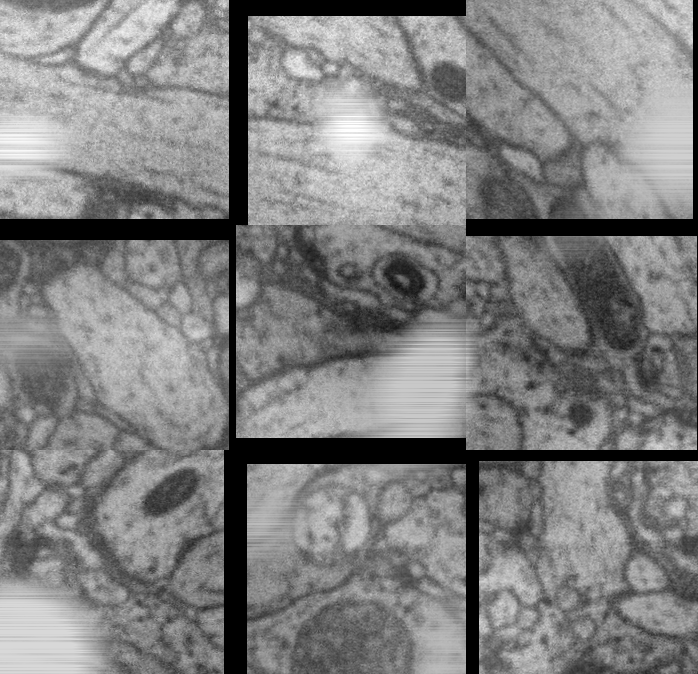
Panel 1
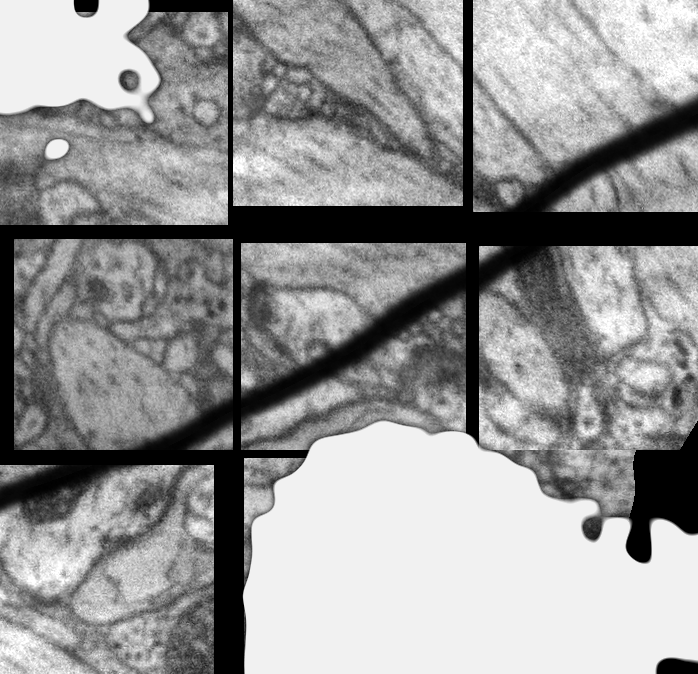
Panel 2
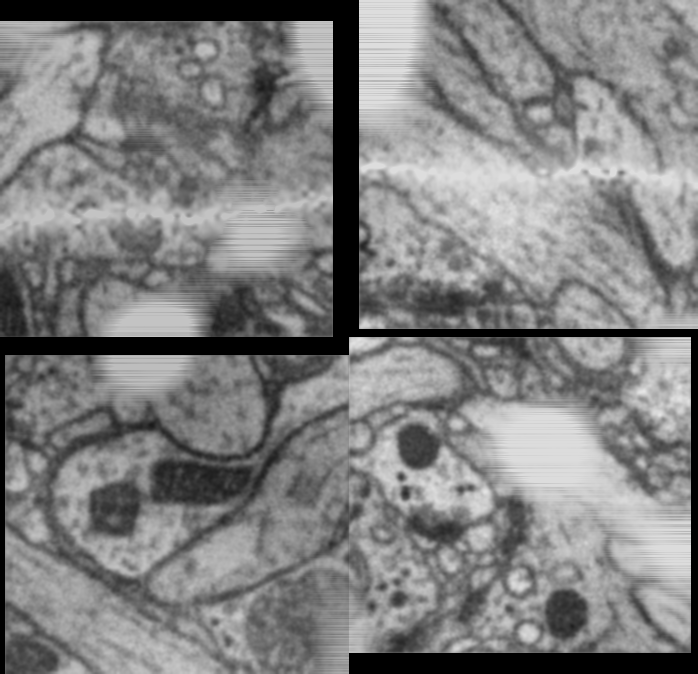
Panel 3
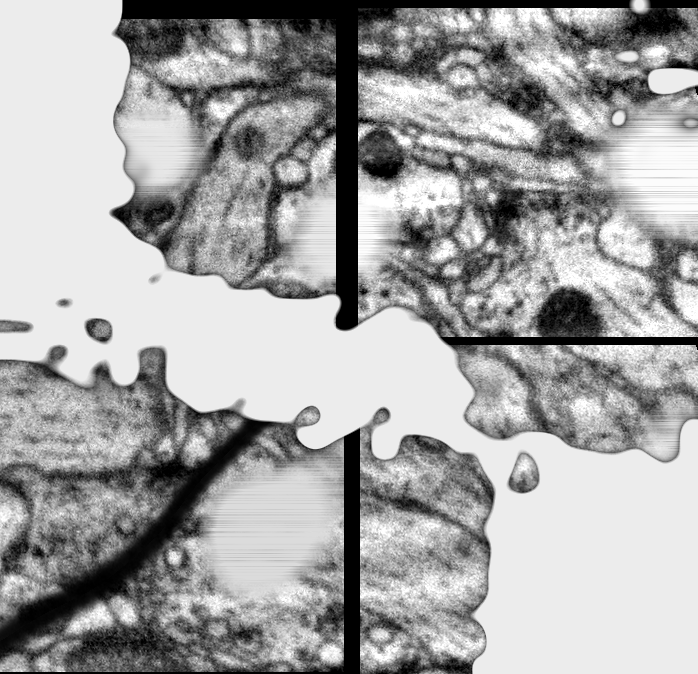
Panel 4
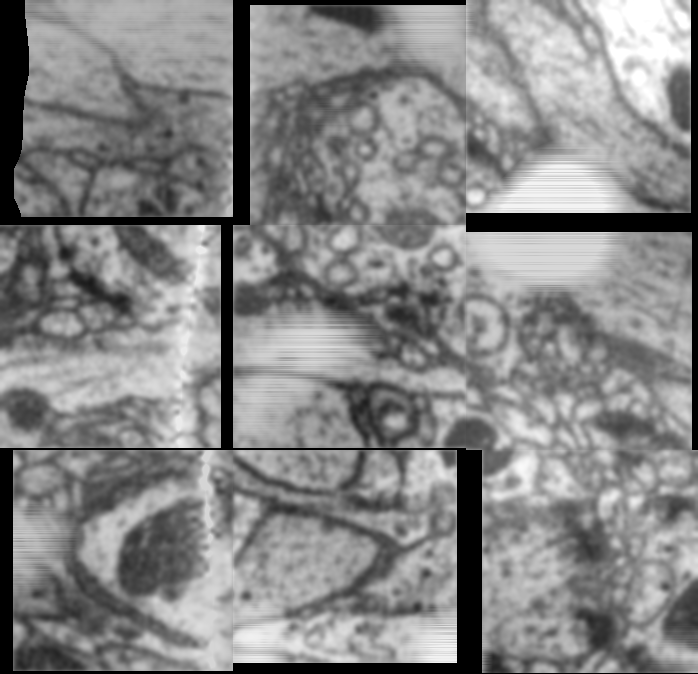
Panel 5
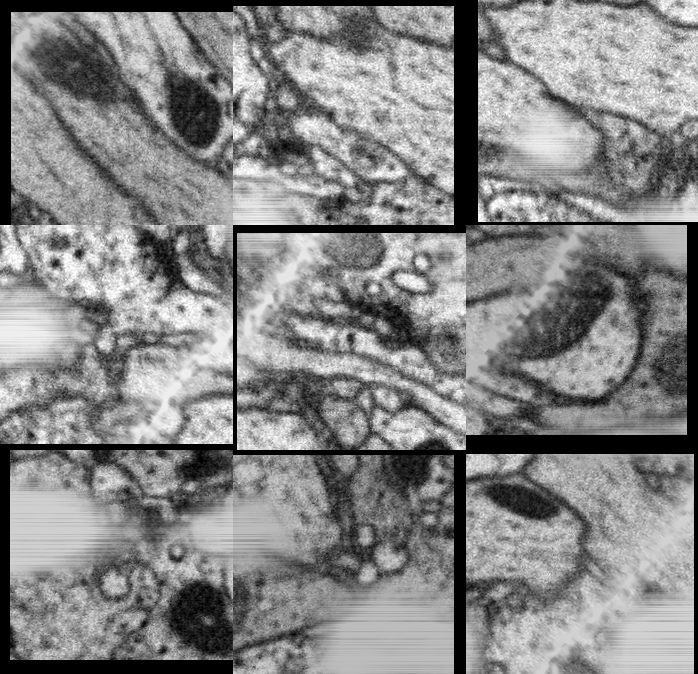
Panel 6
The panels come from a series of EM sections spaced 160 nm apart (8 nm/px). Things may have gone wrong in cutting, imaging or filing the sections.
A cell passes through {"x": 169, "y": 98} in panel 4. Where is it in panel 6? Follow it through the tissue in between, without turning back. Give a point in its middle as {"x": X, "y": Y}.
{"x": 250, "y": 468}

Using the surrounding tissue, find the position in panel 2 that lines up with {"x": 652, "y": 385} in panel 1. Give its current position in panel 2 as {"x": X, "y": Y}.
{"x": 599, "y": 412}

